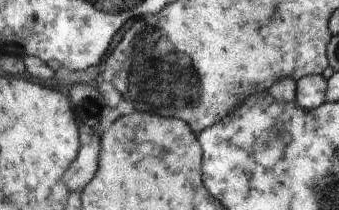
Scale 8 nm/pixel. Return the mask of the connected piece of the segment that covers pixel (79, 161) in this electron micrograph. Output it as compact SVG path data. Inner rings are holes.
M95 129L94 140L88 145L81 146L75 162L67 168L63 182L70 190L71 194L80 192L86 184L91 182L91 178L95 176L97 170L97 156L99 156L99 134L100 129Z

